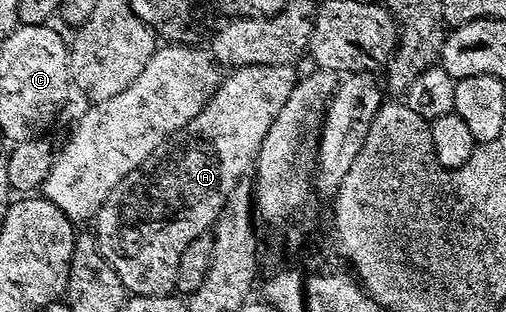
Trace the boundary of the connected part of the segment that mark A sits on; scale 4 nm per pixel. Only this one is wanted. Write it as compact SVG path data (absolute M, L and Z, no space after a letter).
M254 65L252 67L233 68L227 74L230 76L227 79L225 76L219 82L218 88L212 93L210 100L202 106L200 113L196 113L196 117L192 117L192 121L188 121L188 125L181 127L175 135L164 140L136 170L128 173L128 177L124 177L124 181L120 181L120 185L116 185L116 189L112 189L112 193L106 198L104 205L98 210L96 216L96 224L98 223L96 246L99 253L104 257L104 261L108 261L108 265L116 273L116 277L120 277L122 286L126 288L130 295L168 295L175 290L178 281L180 257L184 253L184 249L188 249L188 241L196 241L213 228L218 219L220 209L226 204L226 200L230 198L234 188L238 186L240 180L245 176L242 174L246 170L246 174L251 170L257 153L262 147L262 142L266 140L267 133L272 129L274 119L280 117L280 109L284 109L291 102L290 94L293 91L295 94L296 91L294 70L293 66L285 67L284 65Z

